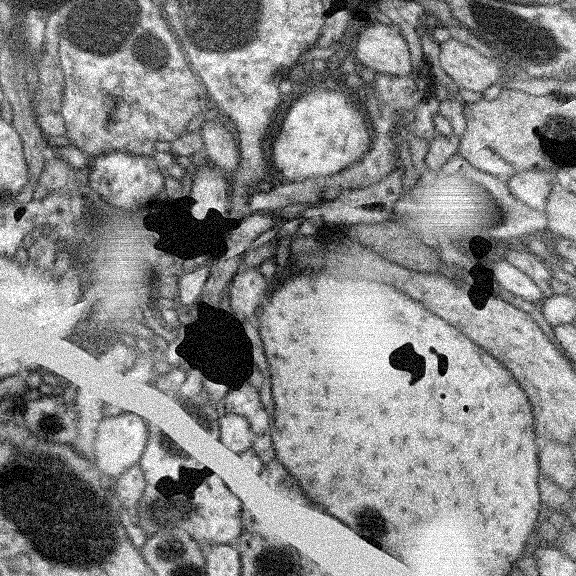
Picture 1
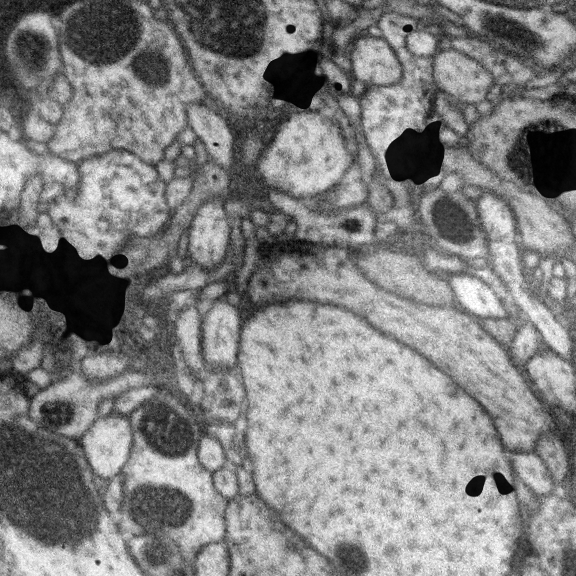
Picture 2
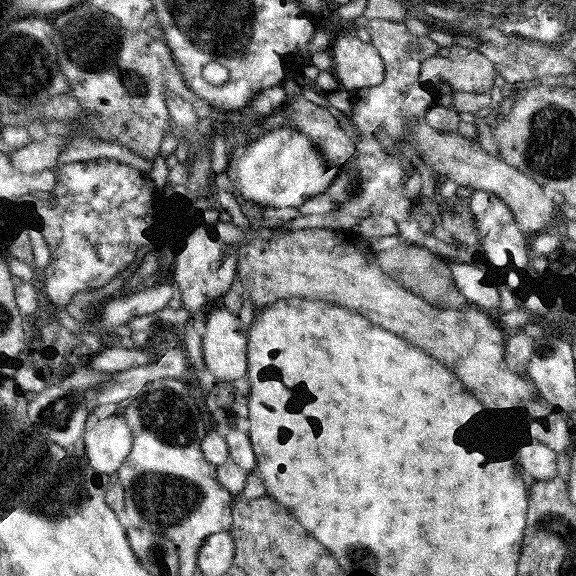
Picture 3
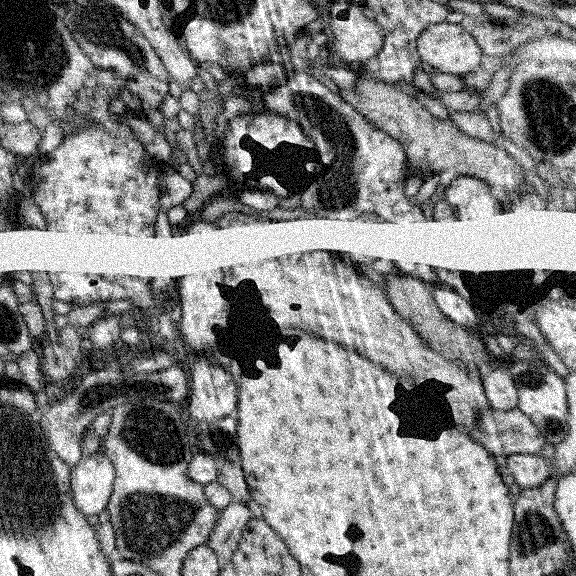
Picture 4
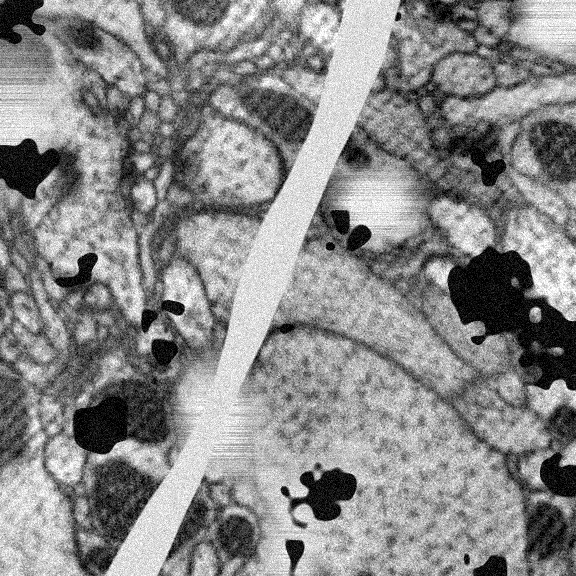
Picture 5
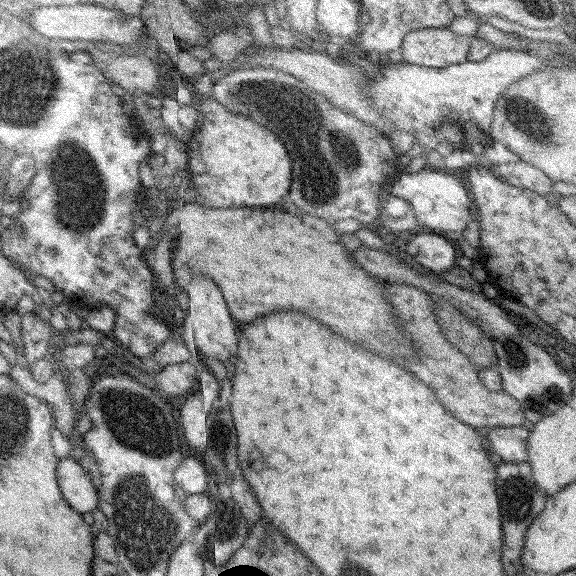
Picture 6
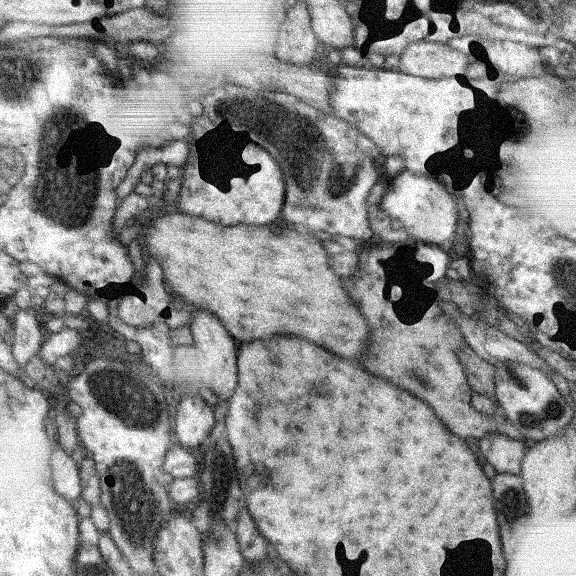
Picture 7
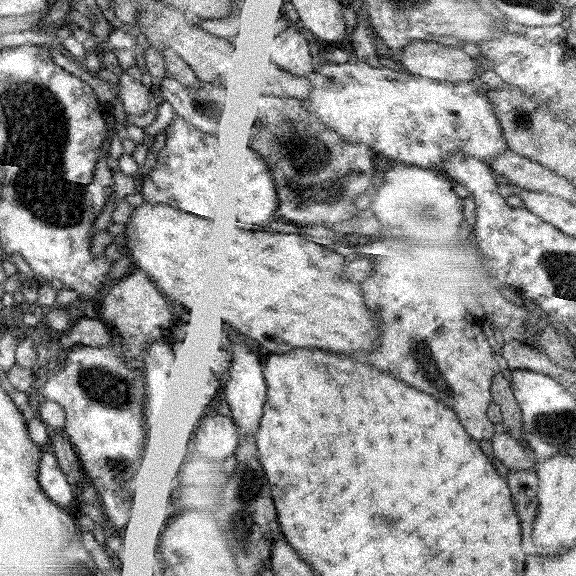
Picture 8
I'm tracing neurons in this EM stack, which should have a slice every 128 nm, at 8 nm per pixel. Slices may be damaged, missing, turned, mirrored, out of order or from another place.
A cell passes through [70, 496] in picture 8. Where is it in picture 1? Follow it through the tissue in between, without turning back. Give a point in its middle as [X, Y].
[120, 442]

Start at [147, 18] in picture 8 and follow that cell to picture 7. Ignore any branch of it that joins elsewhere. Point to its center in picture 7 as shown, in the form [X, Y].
[260, 72]

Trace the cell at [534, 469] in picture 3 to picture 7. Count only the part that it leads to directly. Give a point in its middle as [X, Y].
[504, 454]

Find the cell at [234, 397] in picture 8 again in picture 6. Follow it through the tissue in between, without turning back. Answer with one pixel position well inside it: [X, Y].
[213, 326]

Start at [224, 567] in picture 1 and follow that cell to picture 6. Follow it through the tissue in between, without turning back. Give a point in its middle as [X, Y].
[186, 575]

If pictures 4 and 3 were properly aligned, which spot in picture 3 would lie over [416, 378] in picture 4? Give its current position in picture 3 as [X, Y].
[424, 351]

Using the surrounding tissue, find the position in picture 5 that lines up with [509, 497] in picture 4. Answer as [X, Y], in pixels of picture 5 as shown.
[531, 503]

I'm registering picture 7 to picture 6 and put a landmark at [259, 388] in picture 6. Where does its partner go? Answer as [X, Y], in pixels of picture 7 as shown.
[260, 403]

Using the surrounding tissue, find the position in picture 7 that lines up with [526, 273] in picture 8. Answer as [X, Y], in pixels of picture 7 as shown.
[518, 271]

